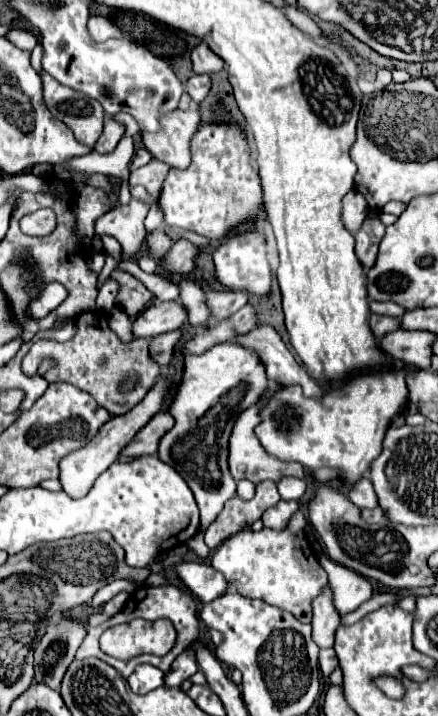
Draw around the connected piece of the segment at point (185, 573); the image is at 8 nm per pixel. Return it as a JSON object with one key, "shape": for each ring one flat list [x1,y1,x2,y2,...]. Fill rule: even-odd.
{"shape":[[181,562,175,566,175,572,179,580,187,586,187,590,197,596,203,604,219,598,219,594,229,588,223,574,215,572,205,562]]}

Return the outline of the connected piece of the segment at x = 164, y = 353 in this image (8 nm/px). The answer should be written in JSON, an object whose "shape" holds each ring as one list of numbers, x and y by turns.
{"shape":[[179,330,151,338,151,358,155,358,155,362,159,362,159,366,167,366,171,362,171,354,173,354,173,348,179,342,179,338,181,338]]}

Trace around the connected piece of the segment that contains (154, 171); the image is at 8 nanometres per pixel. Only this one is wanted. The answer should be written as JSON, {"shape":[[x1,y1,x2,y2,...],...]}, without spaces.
{"shape":[[151,160,149,164,137,168,131,172,131,178,129,178,129,186,137,186,137,184,143,184,147,188,149,194,153,194,155,198,159,198,159,192,161,192,161,186,163,186,163,180,167,176,169,168,159,162,159,160]]}

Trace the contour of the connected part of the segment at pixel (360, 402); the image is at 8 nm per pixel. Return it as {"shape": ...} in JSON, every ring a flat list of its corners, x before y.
{"shape":[[389,366,351,376,341,388,327,390,319,398,303,396,299,386,279,384,279,390,261,406,261,424,255,428,267,454,299,462,305,468,337,468,339,488,353,486,363,478,371,462,383,448,383,438,393,416,401,414,407,404,407,370,409,366]]}

